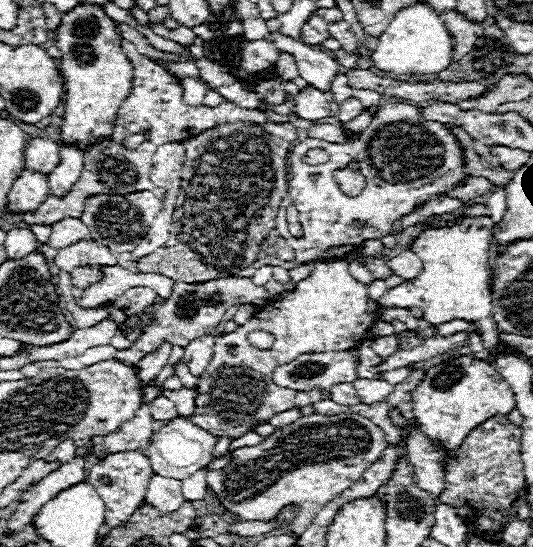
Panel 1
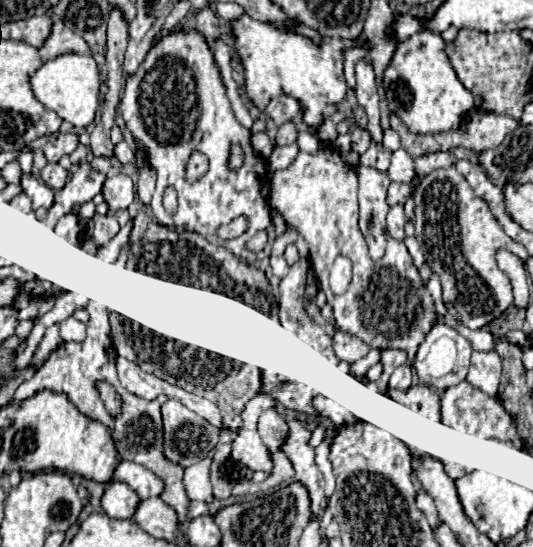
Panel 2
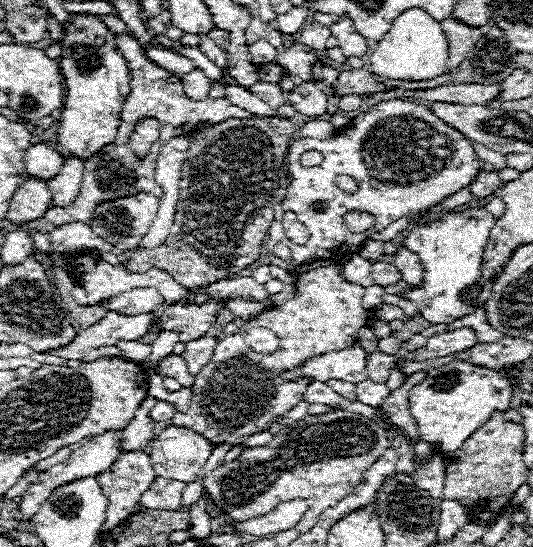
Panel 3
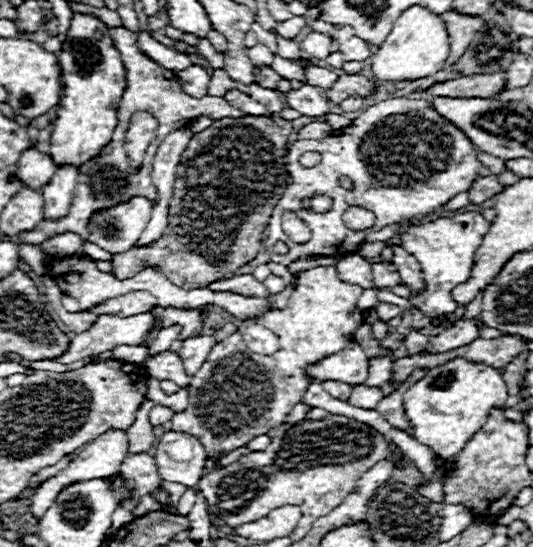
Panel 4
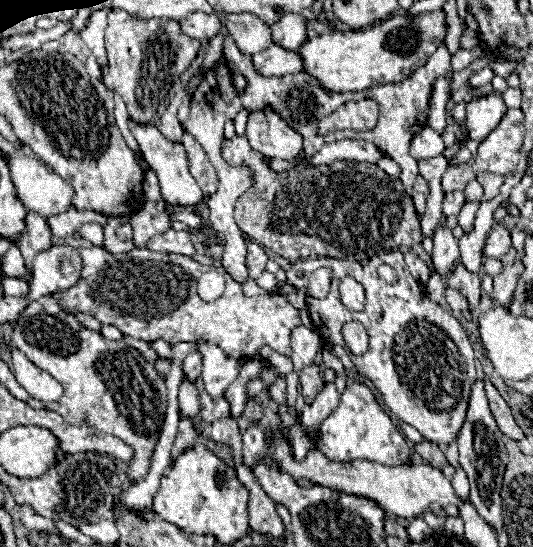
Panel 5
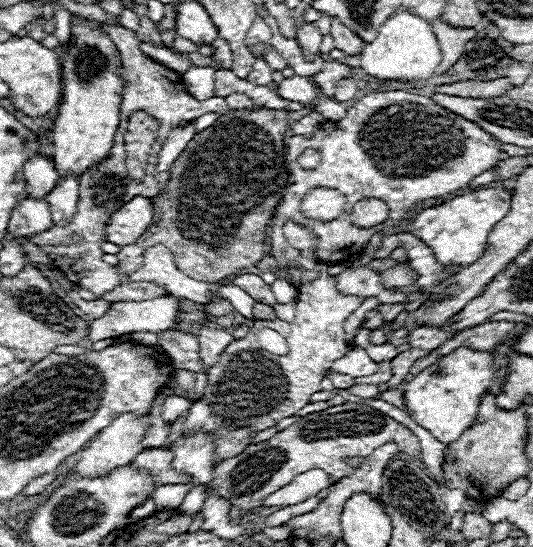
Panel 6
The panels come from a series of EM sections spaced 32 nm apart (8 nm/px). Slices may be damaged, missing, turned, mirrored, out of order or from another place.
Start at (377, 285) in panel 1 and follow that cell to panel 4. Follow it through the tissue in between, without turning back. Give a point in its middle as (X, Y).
(369, 300)

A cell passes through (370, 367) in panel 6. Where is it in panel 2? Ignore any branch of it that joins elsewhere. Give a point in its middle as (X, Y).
(373, 210)

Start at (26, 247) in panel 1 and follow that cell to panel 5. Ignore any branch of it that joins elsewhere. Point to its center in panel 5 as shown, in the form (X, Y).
(201, 27)

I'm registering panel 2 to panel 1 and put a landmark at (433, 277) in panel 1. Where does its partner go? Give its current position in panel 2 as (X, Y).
(297, 85)

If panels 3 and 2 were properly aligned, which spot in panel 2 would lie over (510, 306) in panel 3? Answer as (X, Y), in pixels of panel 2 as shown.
(335, 17)

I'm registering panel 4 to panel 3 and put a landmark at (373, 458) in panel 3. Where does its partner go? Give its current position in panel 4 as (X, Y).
(367, 466)

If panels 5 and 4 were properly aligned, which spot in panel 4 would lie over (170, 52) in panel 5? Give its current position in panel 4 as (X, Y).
(16, 301)

